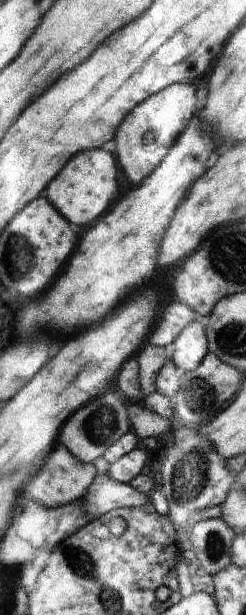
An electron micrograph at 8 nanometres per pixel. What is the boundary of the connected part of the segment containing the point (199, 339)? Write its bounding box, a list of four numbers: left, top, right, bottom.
[172,317,209,373]

